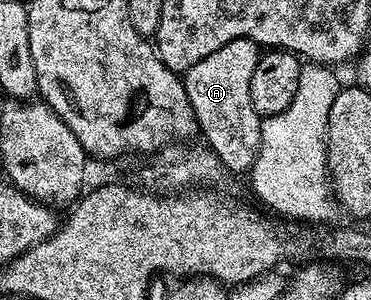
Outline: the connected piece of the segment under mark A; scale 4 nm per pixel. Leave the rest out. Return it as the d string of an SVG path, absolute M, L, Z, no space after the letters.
M229 40L229 44L217 48L217 52L209 52L205 60L197 60L182 75L202 141L221 160L224 171L230 173L232 170L246 175L261 148L263 119L253 108L253 96L249 96L249 80L253 80L253 68L257 68L260 53L261 47L253 40Z

